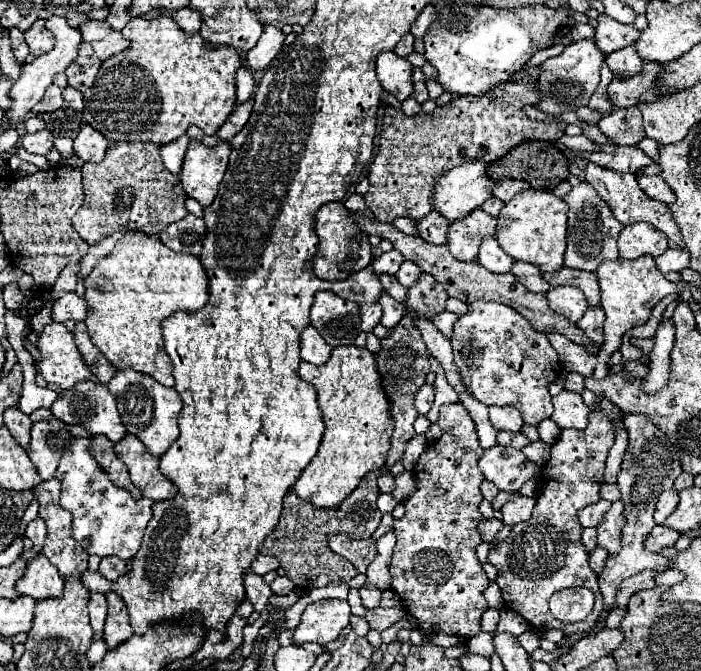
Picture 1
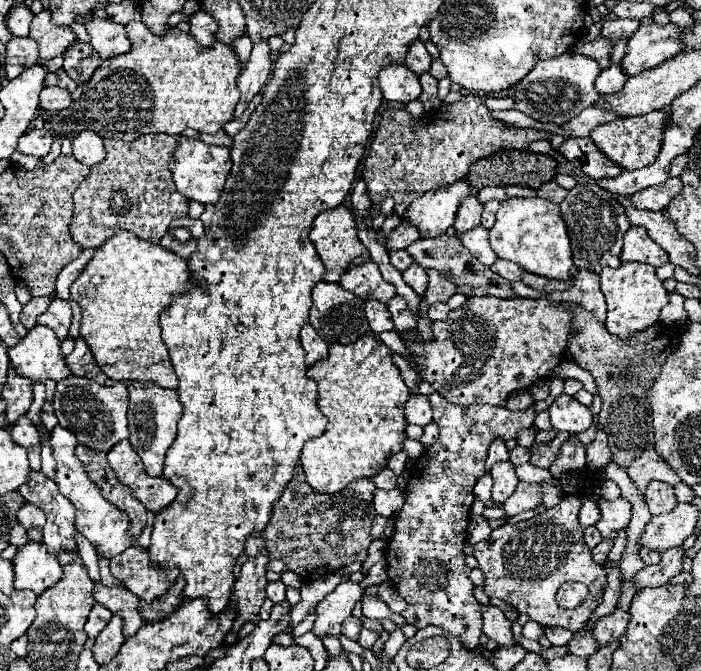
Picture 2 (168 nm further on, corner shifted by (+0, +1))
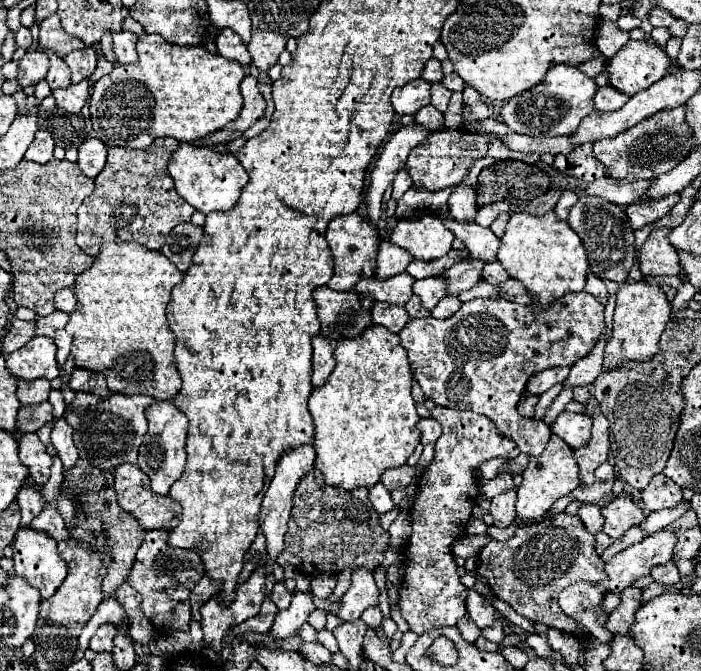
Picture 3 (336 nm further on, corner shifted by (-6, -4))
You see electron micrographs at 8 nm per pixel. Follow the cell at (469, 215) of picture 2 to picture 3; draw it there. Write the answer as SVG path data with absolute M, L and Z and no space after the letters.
M455 187L453 195L449 197L449 215L459 223L473 223L477 215L475 203L475 189L471 187Z

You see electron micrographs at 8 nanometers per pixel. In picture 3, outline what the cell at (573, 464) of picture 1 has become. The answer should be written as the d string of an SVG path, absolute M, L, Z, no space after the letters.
M559 513L555 519L543 521L543 523L535 523L531 527L519 527L515 531L515 535L507 541L489 541L481 553L479 553L479 567L477 567L477 575L481 575L487 585L491 587L493 595L507 601L519 615L527 617L533 623L545 623L547 627L565 631L565 633L575 633L579 635L579 625L575 625L575 621L567 615L563 615L563 611L557 605L557 593L577 581L587 581L587 583L603 583L607 579L605 573L605 563L603 559L595 553L595 537L583 527L581 519L575 515L567 515L567 513Z

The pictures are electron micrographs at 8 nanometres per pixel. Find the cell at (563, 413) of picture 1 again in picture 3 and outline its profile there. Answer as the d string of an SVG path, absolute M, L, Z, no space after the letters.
M563 411L551 425L551 431L557 437L561 437L569 447L577 449L591 439L591 425L593 425L593 421L589 415Z

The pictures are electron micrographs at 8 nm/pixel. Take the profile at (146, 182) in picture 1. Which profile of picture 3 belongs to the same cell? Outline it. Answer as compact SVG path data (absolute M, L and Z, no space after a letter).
M155 143L149 149L127 149L127 147L109 147L107 165L103 167L101 175L95 177L95 191L81 203L77 209L77 245L87 255L97 255L99 245L105 241L135 241L139 245L145 245L147 249L161 249L171 229L183 221L189 221L193 215L193 207L179 199L175 191L175 183L167 171L167 163L171 153L175 151L173 143Z

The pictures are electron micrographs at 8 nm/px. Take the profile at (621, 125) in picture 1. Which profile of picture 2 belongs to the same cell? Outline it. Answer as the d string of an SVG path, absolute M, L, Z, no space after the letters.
M655 110L655 112L643 114L643 116L633 116L633 118L617 118L613 122L597 126L591 134L591 140L609 160L613 160L623 170L637 170L637 168L649 166L657 160L657 156L661 152L667 118L669 118L669 114L665 110Z

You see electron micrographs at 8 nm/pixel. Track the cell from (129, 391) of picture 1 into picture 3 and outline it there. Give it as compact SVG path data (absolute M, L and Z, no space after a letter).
M155 401L151 407L147 407L147 421L149 431L143 437L143 443L139 447L137 465L149 475L151 489L159 495L167 495L169 487L181 477L185 469L185 437L187 437L187 417L175 407L173 401Z

